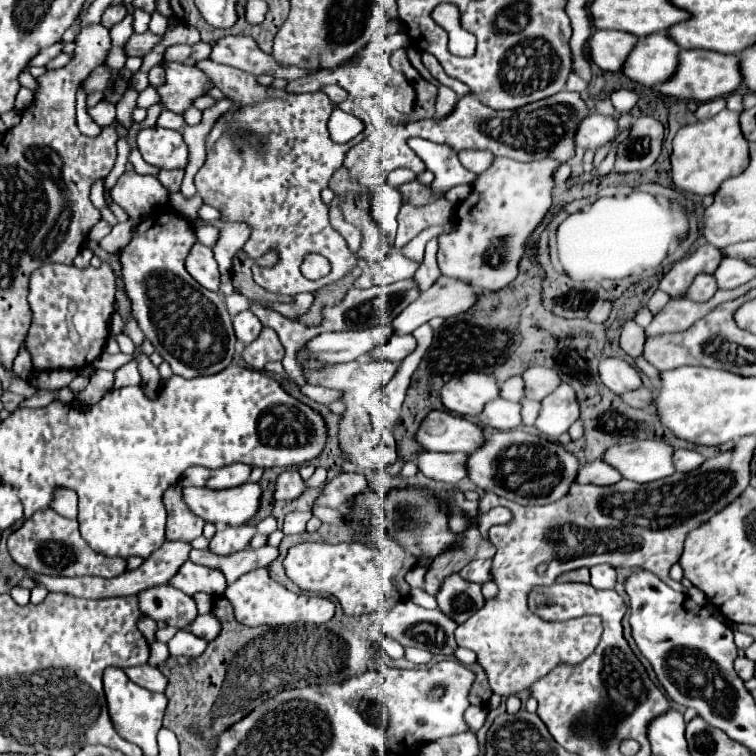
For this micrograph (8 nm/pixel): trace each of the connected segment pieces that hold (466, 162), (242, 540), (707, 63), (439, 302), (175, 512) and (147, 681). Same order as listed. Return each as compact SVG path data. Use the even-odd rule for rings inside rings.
M461 150L459 160L467 170L471 170L475 174L481 174L491 166L493 154L491 152L479 152L479 150Z
M227 526L225 530L213 536L213 540L209 542L209 550L217 556L229 556L241 552L245 550L245 546L249 546L253 534L255 534L253 526Z
M681 50L679 64L677 64L673 76L663 84L653 86L653 90L667 98L675 98L675 100L707 102L711 98L731 94L733 90L737 90L739 84L741 84L739 56L719 54L719 52L709 52L709 50Z
M441 276L435 286L421 292L421 296L411 302L393 322L395 334L411 334L421 324L429 322L435 316L449 318L461 312L467 312L475 304L475 290L465 282L455 278Z
M175 484L165 490L163 504L167 508L167 526L165 526L165 538L167 540L181 540L191 542L203 532L203 520L193 516L189 508L181 500L181 486Z
M149 664L133 666L133 668L127 668L125 672L135 684L139 684L151 692L165 692L165 688L167 688L167 678L163 676L163 672Z

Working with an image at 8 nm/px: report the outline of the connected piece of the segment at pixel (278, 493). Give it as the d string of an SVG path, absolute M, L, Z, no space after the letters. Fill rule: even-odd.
M289 468L277 476L275 488L273 488L273 498L289 500L289 498L297 498L303 492L305 492L305 482L299 478L299 472L295 468Z

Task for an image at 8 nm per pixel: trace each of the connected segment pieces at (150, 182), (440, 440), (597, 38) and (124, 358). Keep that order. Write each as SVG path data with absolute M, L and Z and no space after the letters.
M123 172L111 190L111 198L127 210L129 218L139 220L151 210L167 202L167 188L155 176L139 176L137 172Z
M433 410L419 424L415 440L423 450L469 454L479 442L483 442L483 432L467 418Z
M595 30L589 38L589 60L607 72L617 72L623 66L623 58L631 52L637 38L623 32Z
M103 352L93 361L93 365L95 368L101 368L115 372L121 366L125 365L133 359L134 357L132 354L124 354L120 352L118 354L111 355Z

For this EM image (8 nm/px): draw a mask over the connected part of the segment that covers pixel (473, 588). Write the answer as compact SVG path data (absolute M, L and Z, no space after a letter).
M453 574L443 582L441 590L437 592L437 602L439 602L439 610L445 616L449 616L457 624L461 624L475 610L479 610L483 606L485 598L481 594L481 584L467 582L463 578L459 578L459 574Z

